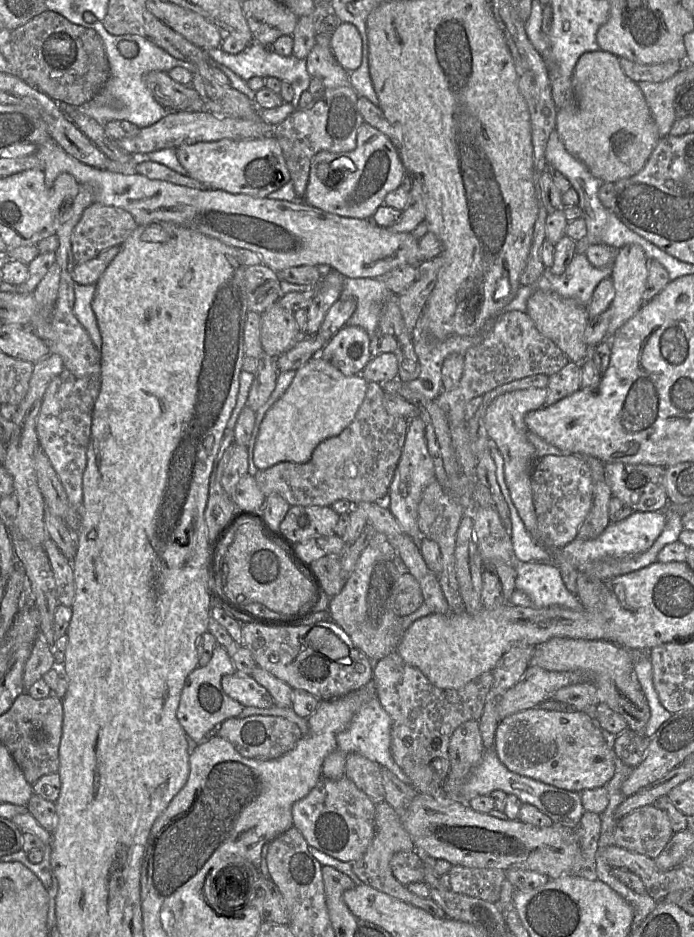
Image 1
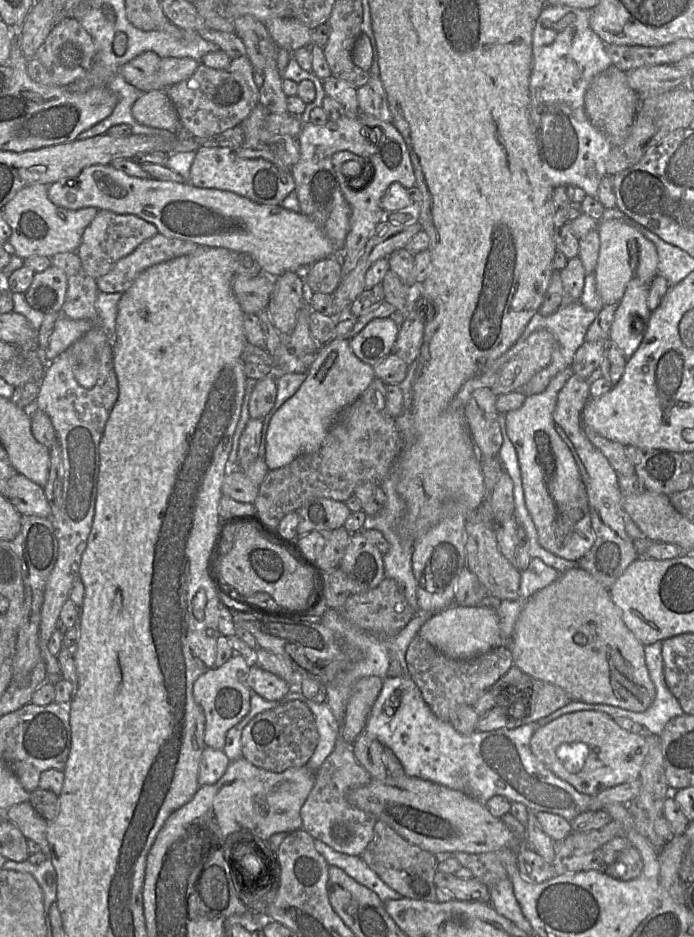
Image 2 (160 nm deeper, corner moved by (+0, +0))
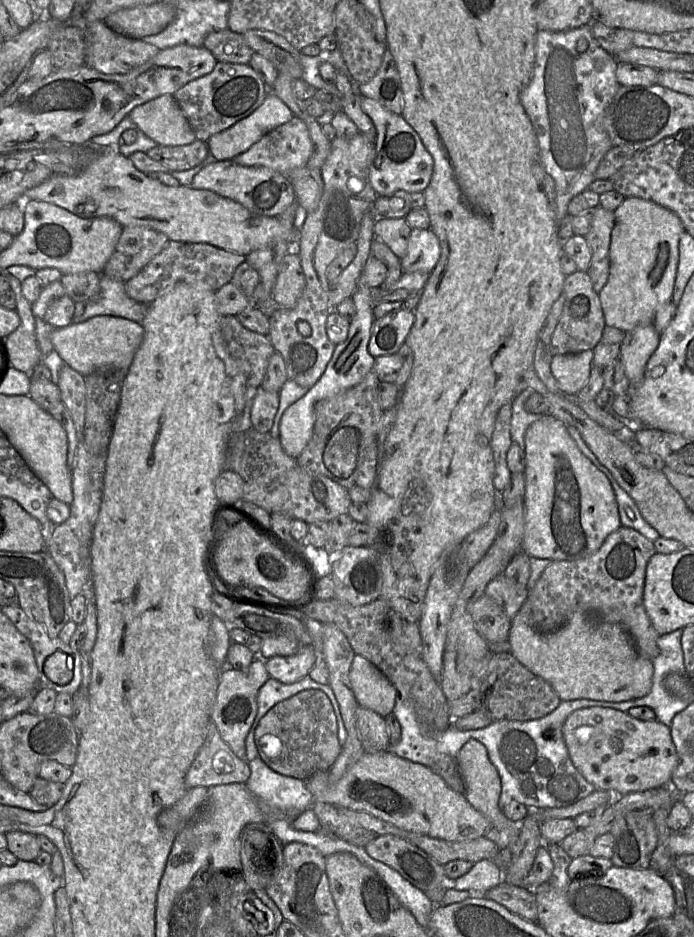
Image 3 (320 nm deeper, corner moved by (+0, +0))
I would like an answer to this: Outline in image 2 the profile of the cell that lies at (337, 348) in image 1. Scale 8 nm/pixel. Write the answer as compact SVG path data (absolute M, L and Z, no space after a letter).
M392 317L371 320L350 340L353 353L371 366L384 360L393 352L400 325Z

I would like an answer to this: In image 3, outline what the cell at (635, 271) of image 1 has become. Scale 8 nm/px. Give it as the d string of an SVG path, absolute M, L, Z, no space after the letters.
M654 324L638 326L626 332L620 344L620 359L625 374L632 386L638 385L644 378L646 365L660 342L660 334Z

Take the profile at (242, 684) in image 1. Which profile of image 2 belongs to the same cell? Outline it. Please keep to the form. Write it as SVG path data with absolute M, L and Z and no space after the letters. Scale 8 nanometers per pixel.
M257 665L250 667L246 683L253 693L269 701L282 699L290 691L290 684Z

